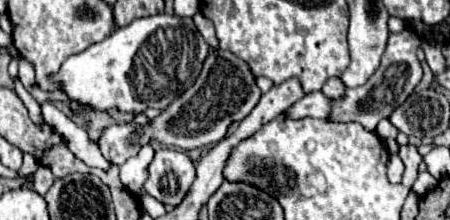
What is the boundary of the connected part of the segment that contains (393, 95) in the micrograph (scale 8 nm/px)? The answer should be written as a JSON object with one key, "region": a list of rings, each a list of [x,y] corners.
{"region":[[[404,29],[400,33],[390,33],[386,51],[382,55],[382,63],[376,69],[376,73],[362,87],[356,87],[356,89],[346,87],[344,95],[340,99],[332,99],[328,121],[334,121],[334,123],[360,123],[364,129],[374,131],[376,125],[382,119],[388,119],[390,113],[396,107],[400,107],[410,97],[414,87],[420,83],[422,67],[420,67],[420,61],[416,59],[416,49],[420,47],[420,43],[422,41],[418,39],[418,35],[414,31]]]}

